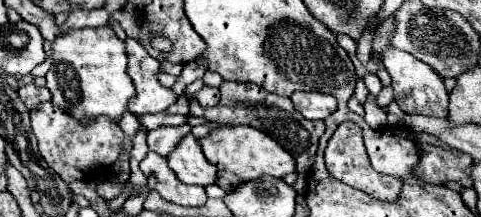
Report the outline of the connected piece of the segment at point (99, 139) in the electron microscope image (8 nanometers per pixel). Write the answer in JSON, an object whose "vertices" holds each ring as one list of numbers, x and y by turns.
{"vertices":[[50,101,42,103,38,109,30,113,32,117,32,131,38,139,38,149,44,161,52,171,56,171,66,183,74,179,88,179,88,173,100,165,100,167,110,167,120,153,120,143,122,143,122,129,110,121,108,117,98,117,92,121,88,127,82,127,76,119,66,115,62,109,54,107]]}

